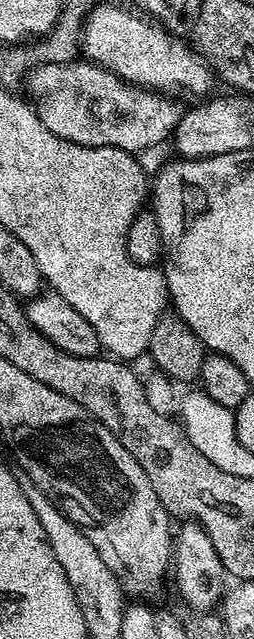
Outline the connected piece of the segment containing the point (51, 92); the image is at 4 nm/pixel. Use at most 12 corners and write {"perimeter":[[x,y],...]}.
{"perimeter":[[94,62],[27,75],[62,140],[139,152],[173,137],[175,97]]}

